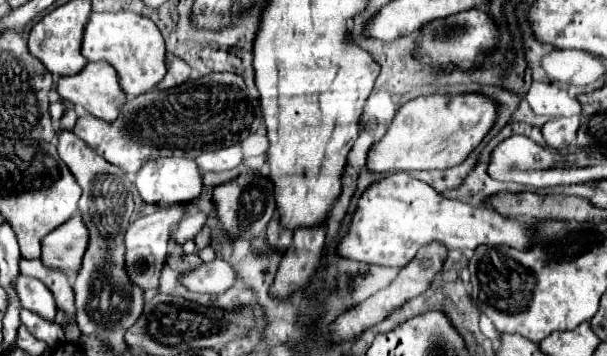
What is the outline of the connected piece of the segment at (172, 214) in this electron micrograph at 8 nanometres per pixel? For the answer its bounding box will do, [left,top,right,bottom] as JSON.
[125,203,187,291]

